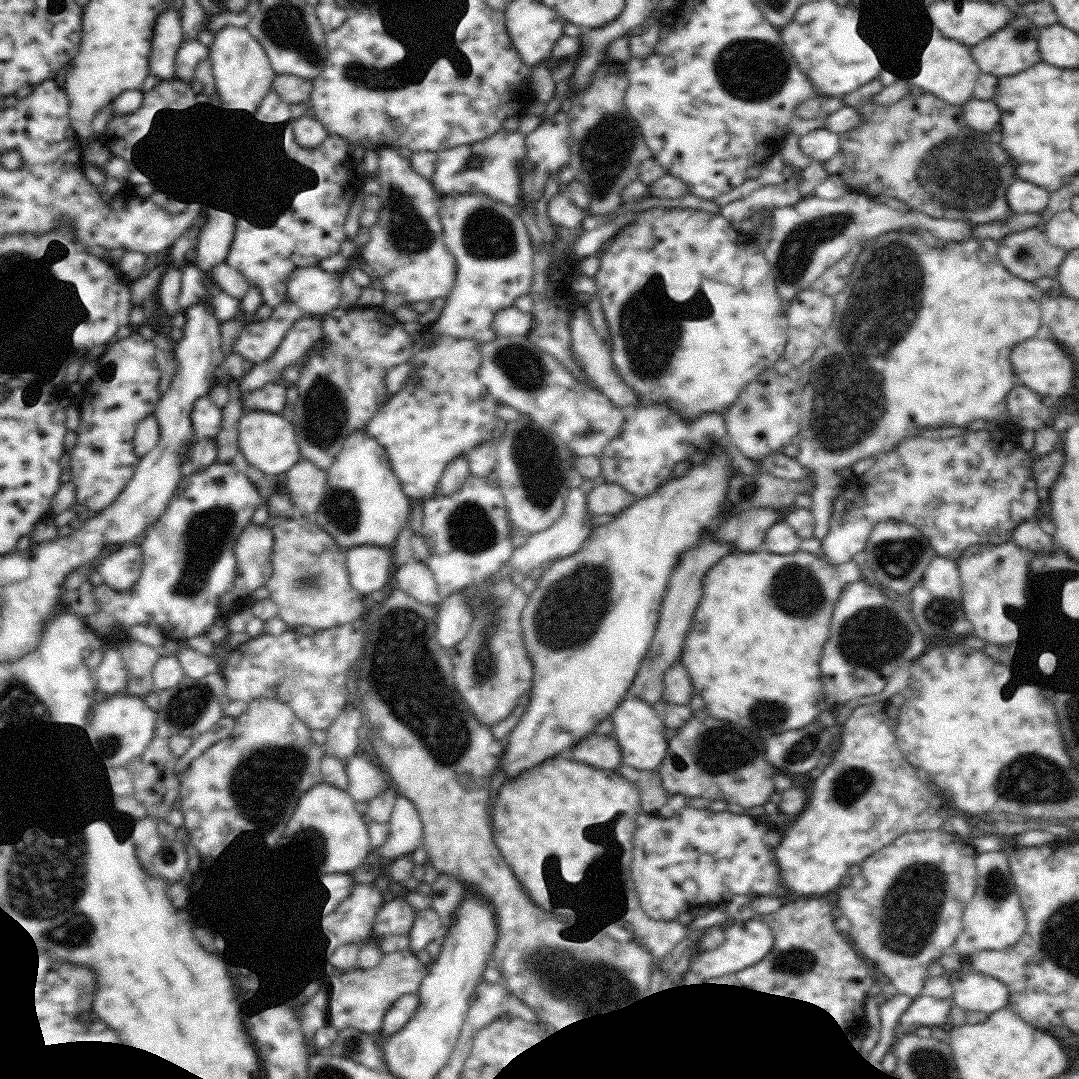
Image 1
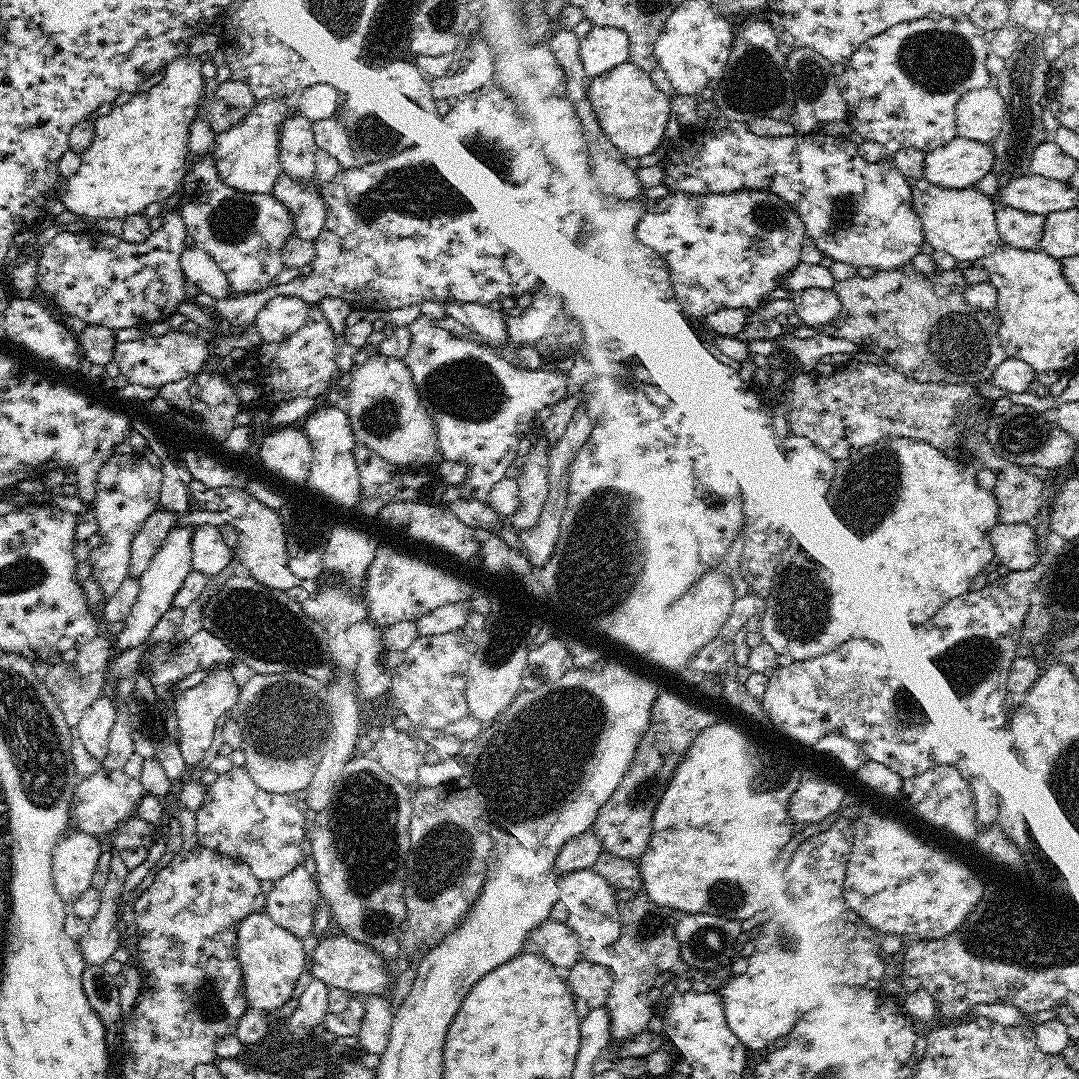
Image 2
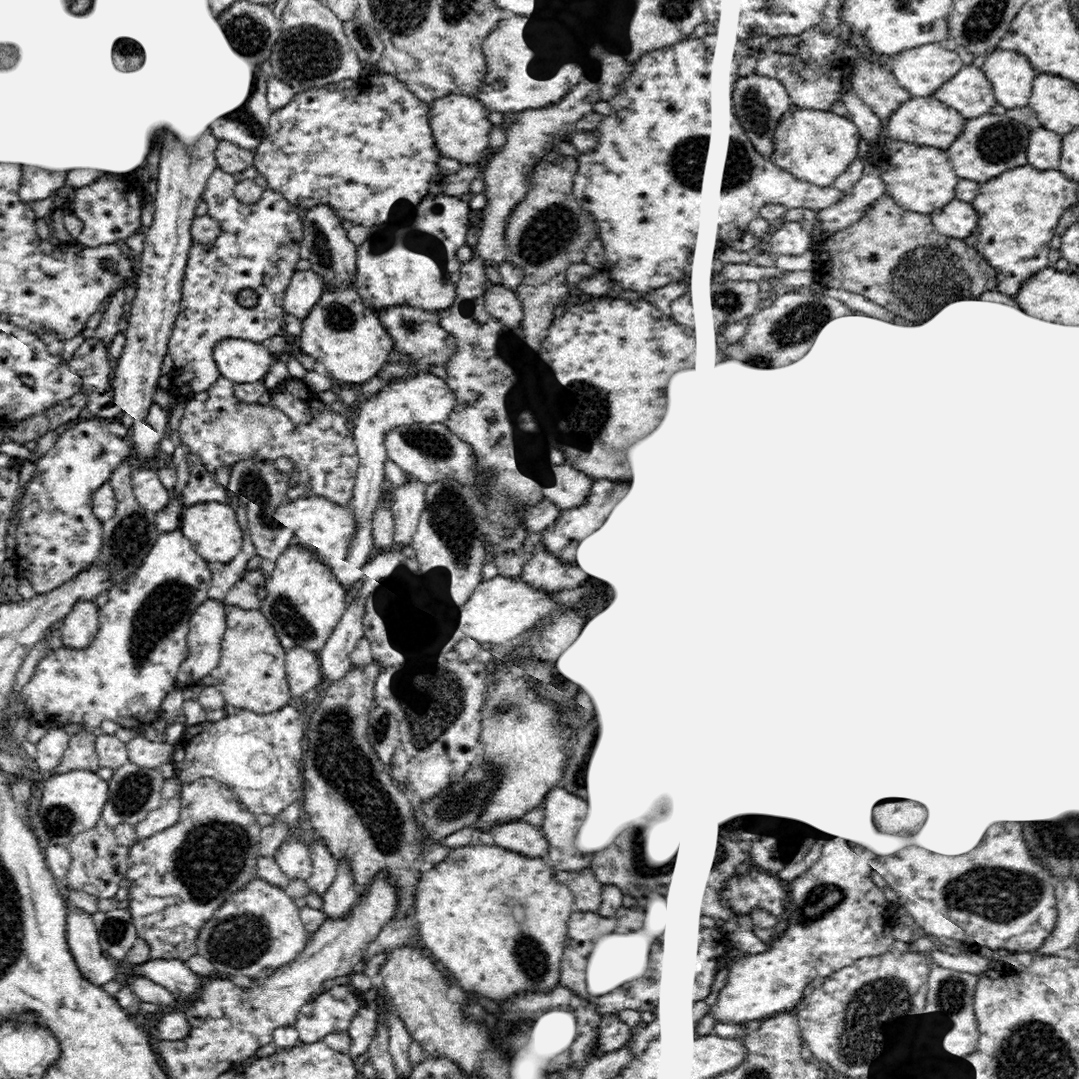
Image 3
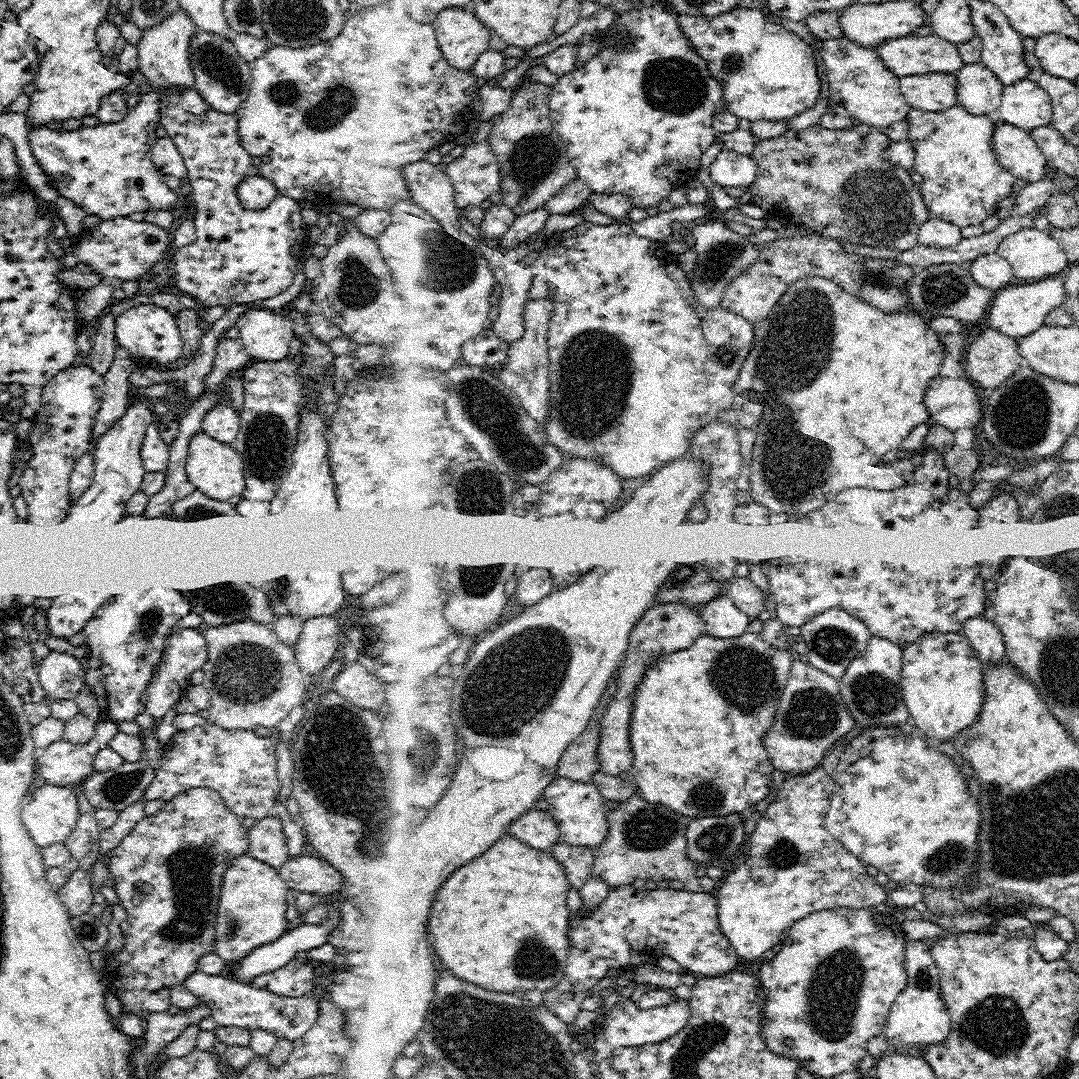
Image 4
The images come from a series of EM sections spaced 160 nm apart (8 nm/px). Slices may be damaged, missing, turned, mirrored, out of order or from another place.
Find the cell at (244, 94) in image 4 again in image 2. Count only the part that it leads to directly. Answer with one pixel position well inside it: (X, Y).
(308, 211)

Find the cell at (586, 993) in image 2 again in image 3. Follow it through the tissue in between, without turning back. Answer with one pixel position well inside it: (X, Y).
(587, 890)

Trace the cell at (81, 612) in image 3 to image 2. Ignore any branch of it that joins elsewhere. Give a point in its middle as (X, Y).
(95, 728)

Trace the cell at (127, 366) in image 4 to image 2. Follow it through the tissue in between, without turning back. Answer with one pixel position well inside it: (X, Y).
(149, 539)

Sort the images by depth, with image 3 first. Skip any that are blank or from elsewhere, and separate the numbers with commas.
3, 1, 4, 2

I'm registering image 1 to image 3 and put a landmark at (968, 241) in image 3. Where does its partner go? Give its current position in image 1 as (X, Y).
(1000, 135)

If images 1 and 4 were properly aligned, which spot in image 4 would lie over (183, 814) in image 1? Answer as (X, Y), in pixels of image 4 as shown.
(114, 890)

